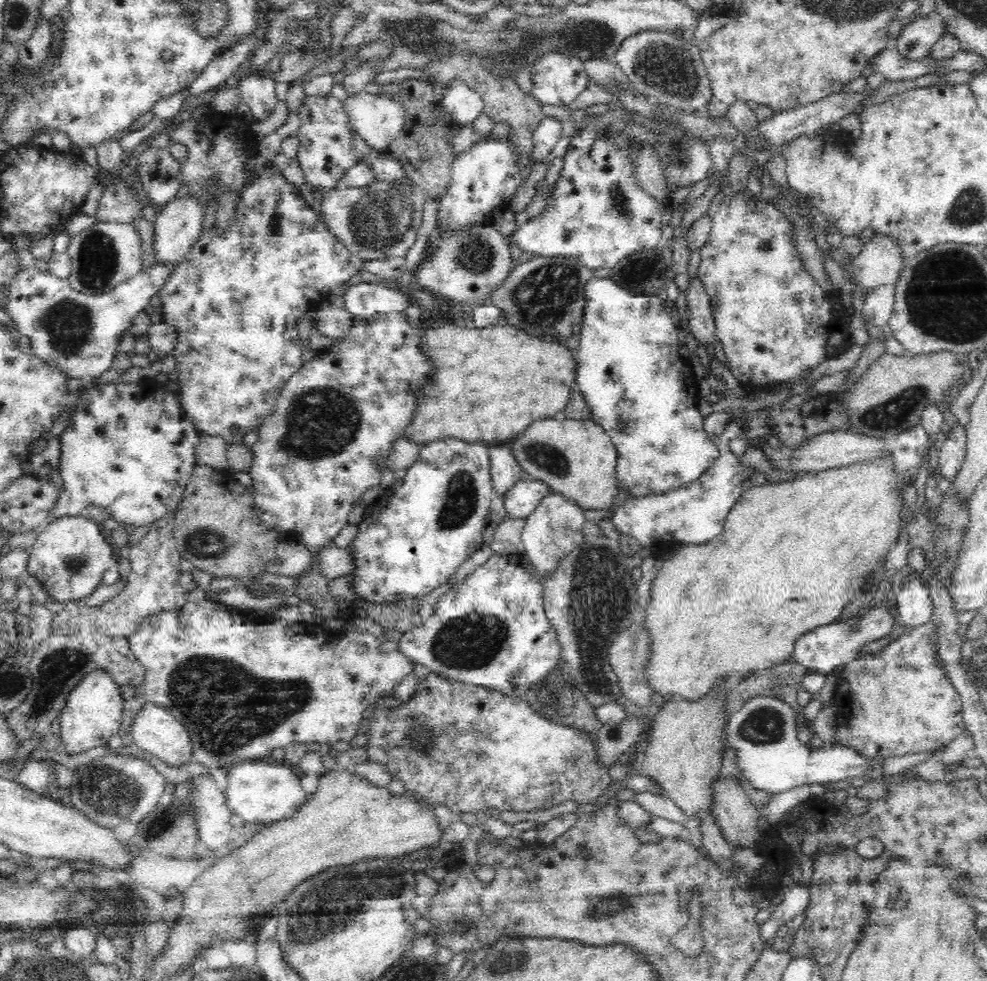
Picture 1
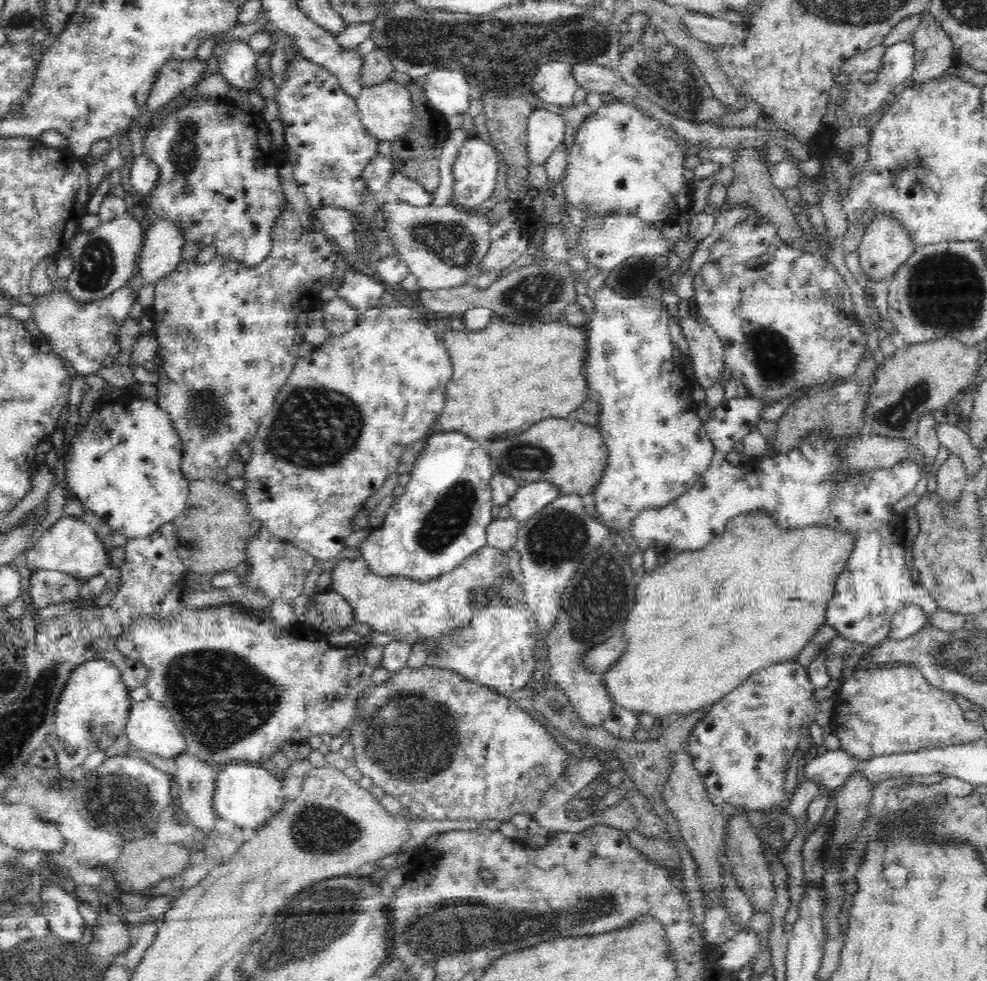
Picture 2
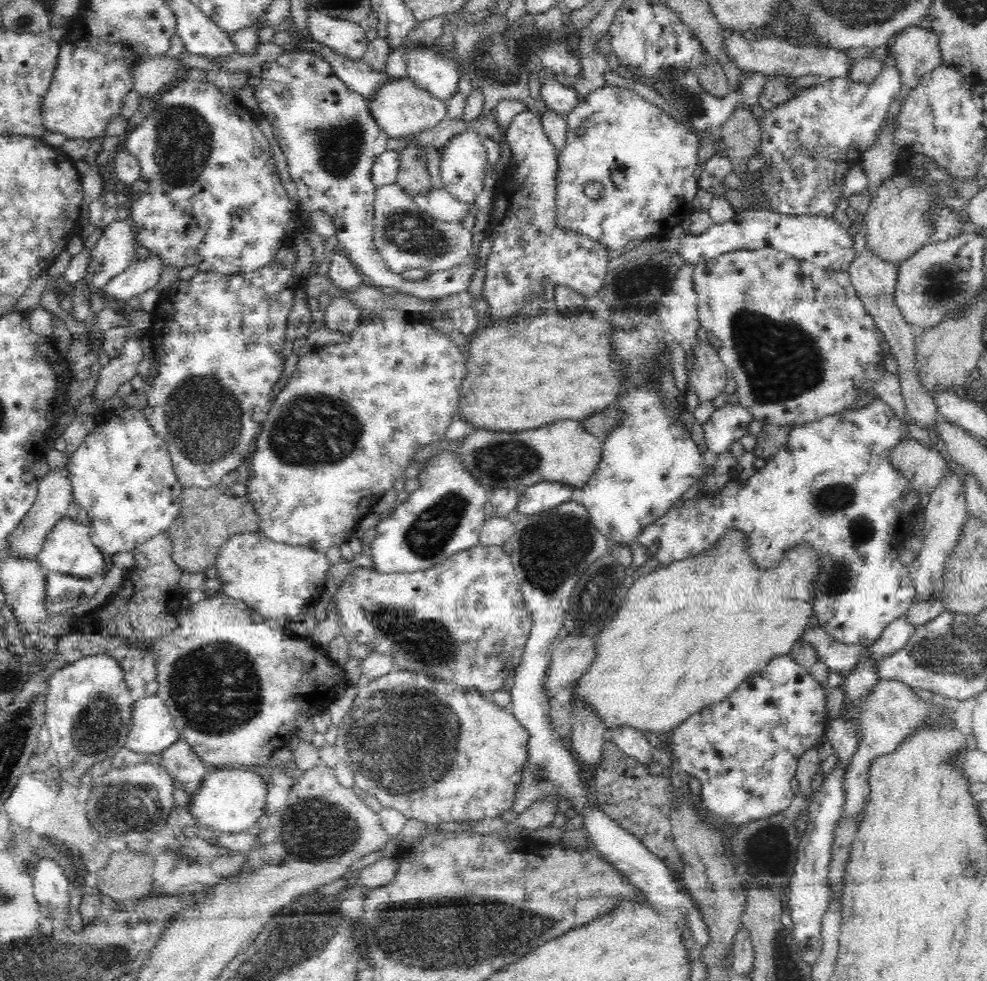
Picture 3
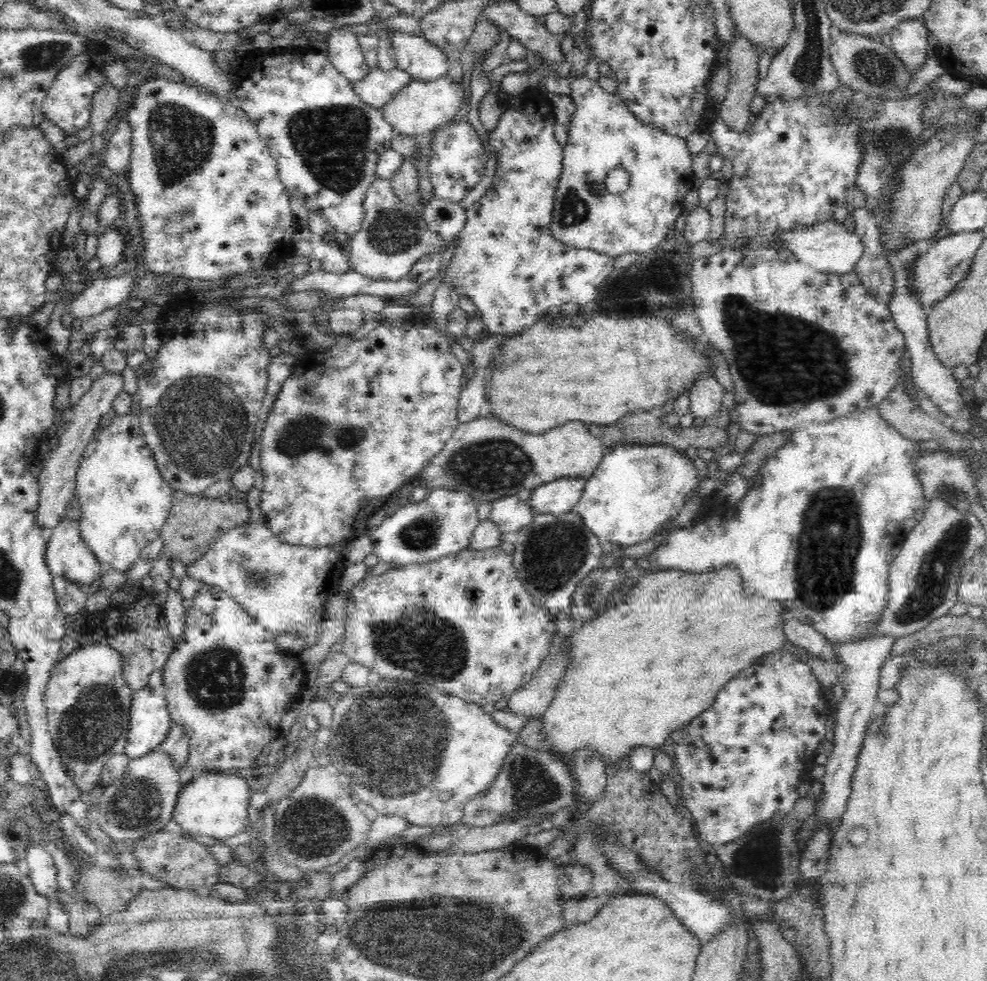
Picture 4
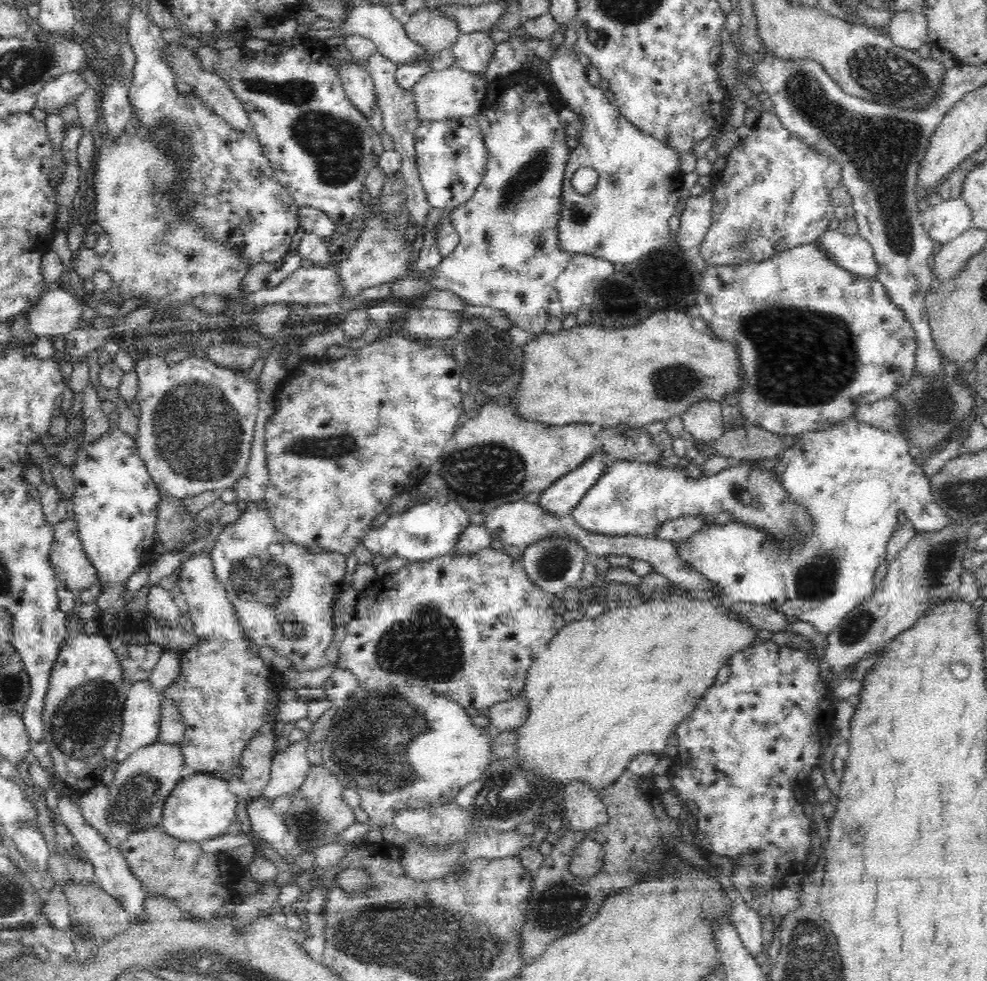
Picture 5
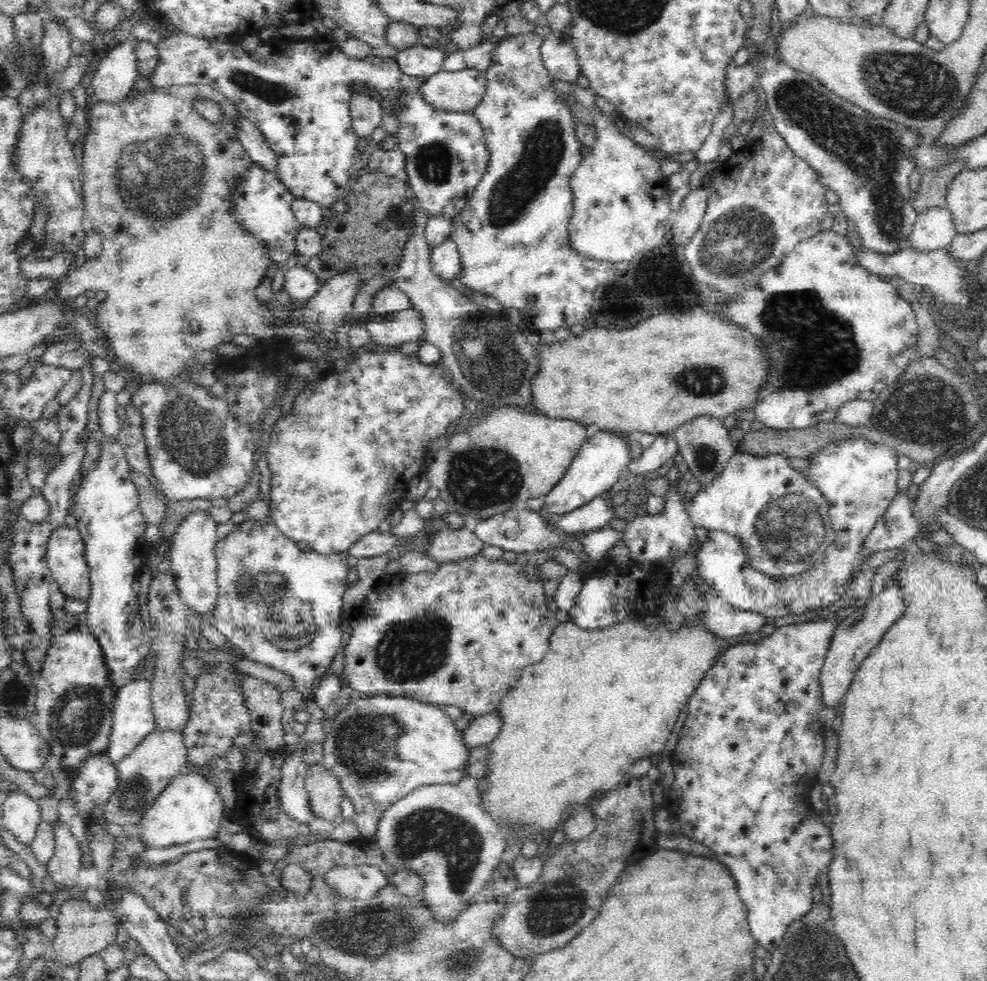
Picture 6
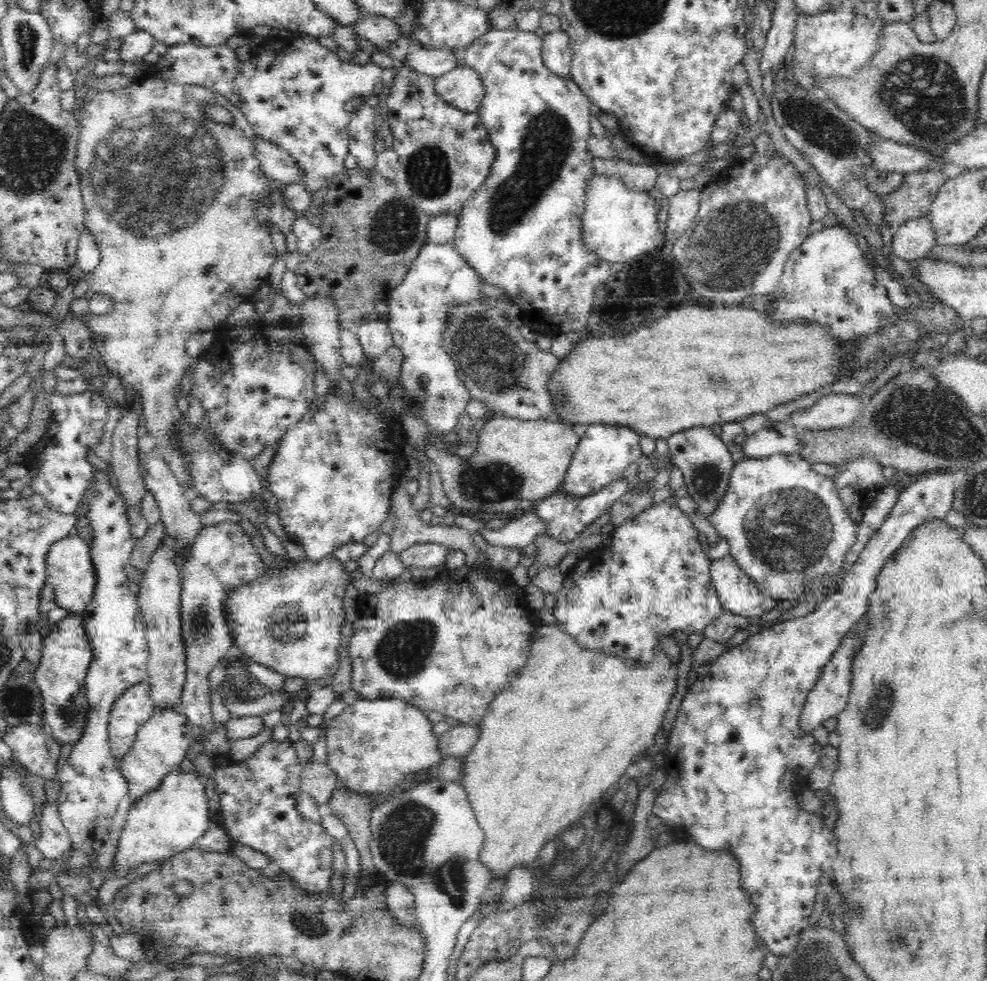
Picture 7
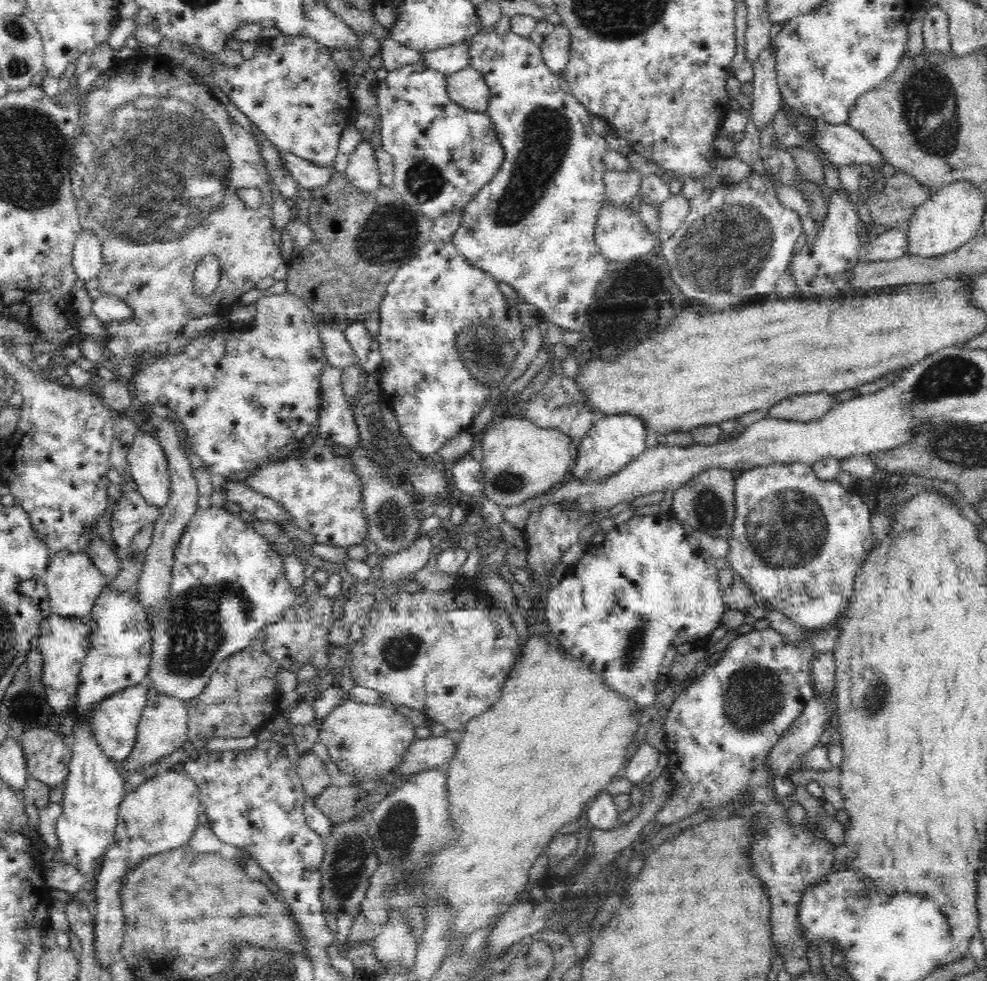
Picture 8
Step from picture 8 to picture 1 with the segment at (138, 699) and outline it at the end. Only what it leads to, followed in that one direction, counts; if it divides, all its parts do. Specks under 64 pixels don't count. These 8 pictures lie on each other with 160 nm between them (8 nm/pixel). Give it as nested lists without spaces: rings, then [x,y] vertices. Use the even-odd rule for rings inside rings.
[[[152,701],[146,702],[142,712],[136,716],[131,732],[134,743],[140,750],[152,754],[161,760],[166,766],[184,766],[186,762],[192,761],[194,756],[194,745],[192,745],[192,735],[174,714],[161,705]]]

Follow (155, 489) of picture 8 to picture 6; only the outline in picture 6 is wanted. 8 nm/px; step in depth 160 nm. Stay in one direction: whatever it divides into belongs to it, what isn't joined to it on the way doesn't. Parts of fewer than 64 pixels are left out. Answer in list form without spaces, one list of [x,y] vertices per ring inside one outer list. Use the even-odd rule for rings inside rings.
[[[207,512],[190,514],[172,536],[172,545],[167,549],[171,568],[168,573],[173,578],[182,602],[190,612],[200,618],[205,618],[208,612],[215,612],[218,603],[217,558],[215,546],[217,543],[216,528],[218,523]]]

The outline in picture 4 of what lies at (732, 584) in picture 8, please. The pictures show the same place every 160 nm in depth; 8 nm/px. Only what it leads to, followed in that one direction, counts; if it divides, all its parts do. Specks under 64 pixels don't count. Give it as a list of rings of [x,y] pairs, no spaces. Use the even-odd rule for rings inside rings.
[[[868,406],[868,409],[850,413],[831,421],[812,421],[796,426],[787,434],[785,443],[775,452],[772,464],[764,464],[757,474],[758,496],[744,496],[736,505],[729,506],[720,502],[719,496],[714,496],[707,502],[707,509],[695,516],[690,526],[675,527],[666,540],[660,544],[647,559],[651,570],[661,571],[678,569],[689,573],[707,573],[720,570],[724,565],[736,567],[744,579],[744,593],[752,597],[766,597],[780,599],[786,603],[797,616],[806,616],[813,622],[813,627],[818,632],[826,635],[832,643],[855,643],[864,641],[872,630],[876,630],[876,622],[881,620],[888,604],[890,604],[890,564],[888,554],[893,546],[899,544],[903,538],[902,522],[913,518],[916,510],[925,510],[928,499],[923,493],[920,481],[914,473],[914,459],[918,454],[914,451],[915,441],[905,437],[894,428],[880,413],[879,406]]]

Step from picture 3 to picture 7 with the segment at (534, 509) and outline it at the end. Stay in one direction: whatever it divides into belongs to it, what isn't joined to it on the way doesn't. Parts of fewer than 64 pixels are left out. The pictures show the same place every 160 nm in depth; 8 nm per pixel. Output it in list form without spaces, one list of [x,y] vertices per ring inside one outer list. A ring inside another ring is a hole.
[[[602,423],[588,425],[575,448],[567,474],[558,492],[568,498],[584,498],[598,492],[607,484],[621,479],[626,468],[643,456],[639,440],[639,434],[627,426]]]

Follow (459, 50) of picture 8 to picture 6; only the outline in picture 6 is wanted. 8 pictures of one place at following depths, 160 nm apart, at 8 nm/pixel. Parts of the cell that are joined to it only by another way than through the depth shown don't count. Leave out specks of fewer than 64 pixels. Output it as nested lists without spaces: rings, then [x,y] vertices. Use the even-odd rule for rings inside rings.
[[[421,44],[402,49],[396,56],[400,70],[412,78],[428,78],[442,70],[446,54],[441,48],[424,47]]]

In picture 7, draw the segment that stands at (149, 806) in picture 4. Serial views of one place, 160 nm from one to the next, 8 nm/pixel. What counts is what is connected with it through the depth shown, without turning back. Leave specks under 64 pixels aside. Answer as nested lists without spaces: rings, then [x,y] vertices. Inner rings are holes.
[[[155,708],[150,720],[140,726],[132,748],[120,763],[123,777],[128,785],[124,797],[130,800],[131,808],[144,797],[144,794],[158,790],[168,774],[182,771],[181,764],[186,760],[188,748],[192,746],[193,730],[194,726],[179,709],[158,710]]]

